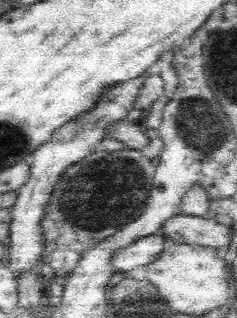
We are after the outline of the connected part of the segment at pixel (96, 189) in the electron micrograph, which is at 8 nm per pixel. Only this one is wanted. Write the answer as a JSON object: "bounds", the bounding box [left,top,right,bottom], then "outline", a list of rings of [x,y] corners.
{"bounds":[40,144,155,277],"outline":[[[99,144],[78,164],[68,166],[56,182],[44,208],[44,218],[40,219],[44,239],[42,264],[48,264],[55,276],[67,277],[84,253],[136,220],[146,210],[155,168],[139,150],[124,147],[108,152]]]}

